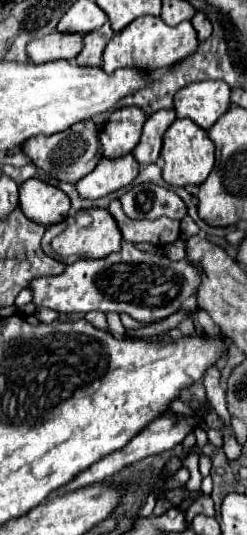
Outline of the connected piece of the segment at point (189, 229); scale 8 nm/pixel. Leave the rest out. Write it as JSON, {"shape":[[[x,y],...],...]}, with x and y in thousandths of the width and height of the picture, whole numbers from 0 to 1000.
{"shape":[[[749,404],[749,407],[733,411],[733,445],[757,449],[757,445],[773,445],[773,441],[789,441],[789,437],[806,437],[806,422],[773,411],[773,404]]]}

